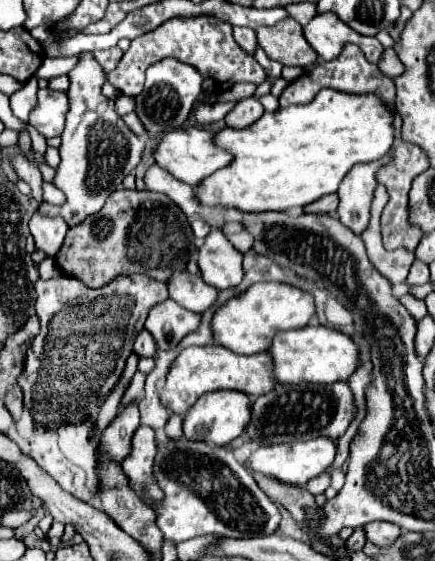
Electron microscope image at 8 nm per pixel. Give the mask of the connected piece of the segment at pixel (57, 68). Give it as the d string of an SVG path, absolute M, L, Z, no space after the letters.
M78 55L74 57L46 57L40 65L40 69L36 71L36 77L44 77L44 79L52 79L54 75L66 75L70 71L70 67L74 67L78 63Z

